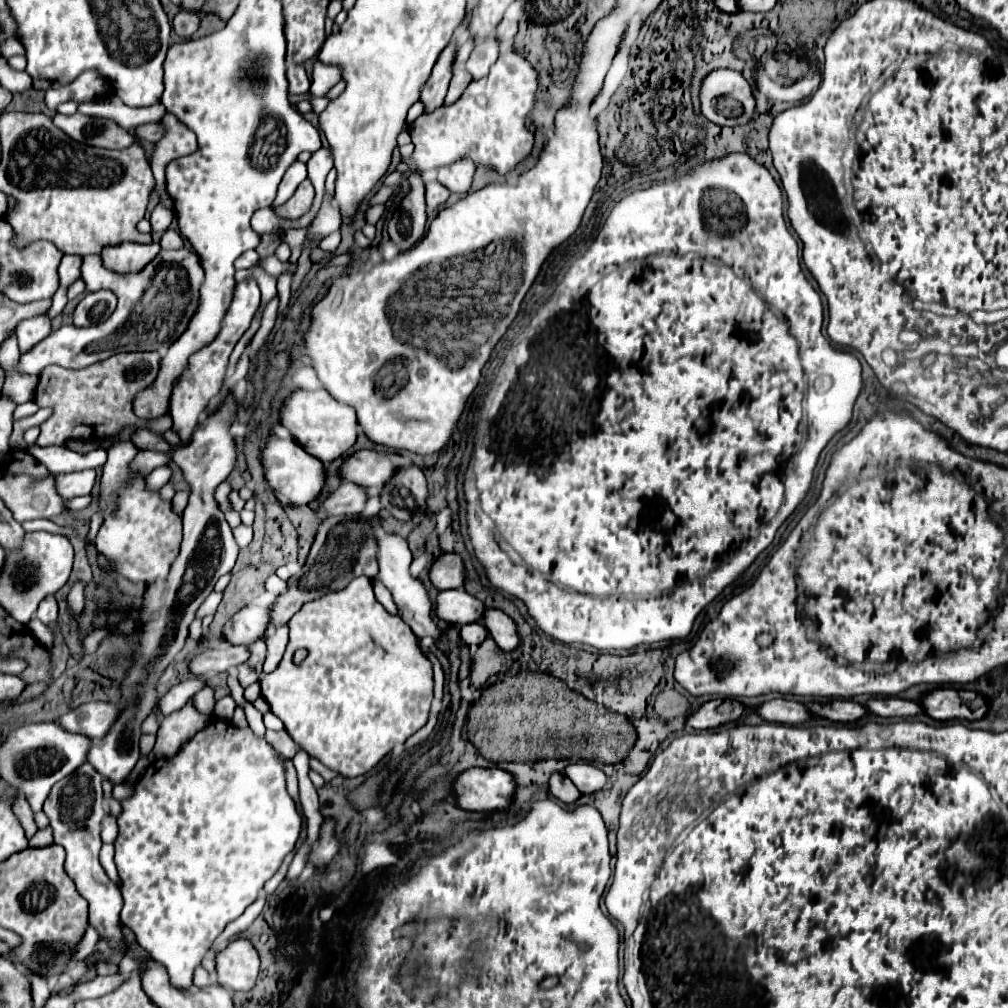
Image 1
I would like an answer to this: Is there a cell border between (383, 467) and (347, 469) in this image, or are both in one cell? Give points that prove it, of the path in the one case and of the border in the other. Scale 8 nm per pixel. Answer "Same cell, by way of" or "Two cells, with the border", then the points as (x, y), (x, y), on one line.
Same cell, by way of (366, 476)

